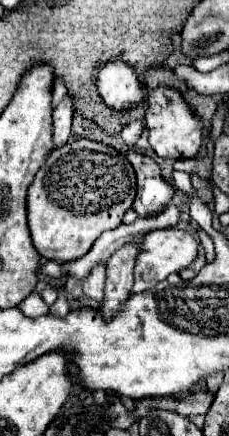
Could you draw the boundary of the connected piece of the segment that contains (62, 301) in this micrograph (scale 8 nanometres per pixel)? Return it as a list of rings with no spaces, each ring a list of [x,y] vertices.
[[[65,285],[57,287],[58,298],[55,303],[50,307],[49,314],[58,317],[66,316],[70,311],[70,305],[64,295]]]

